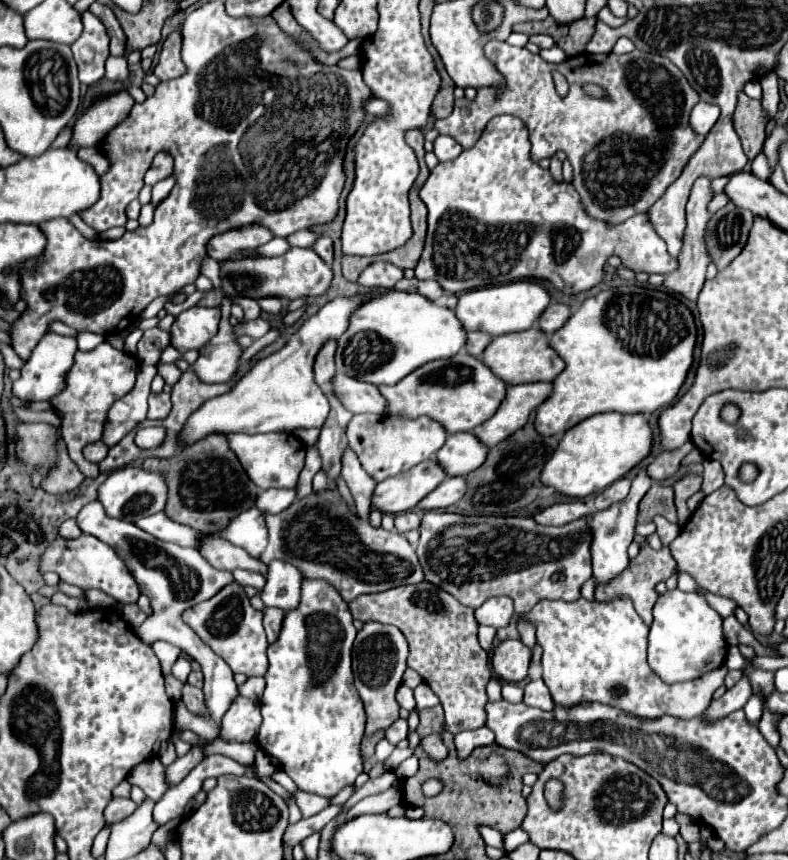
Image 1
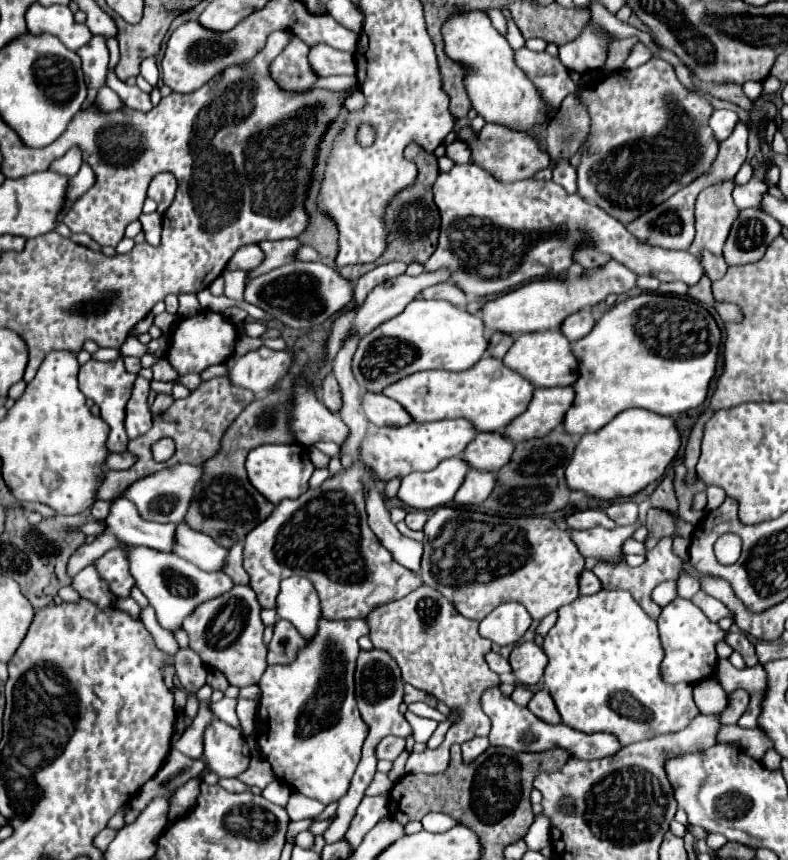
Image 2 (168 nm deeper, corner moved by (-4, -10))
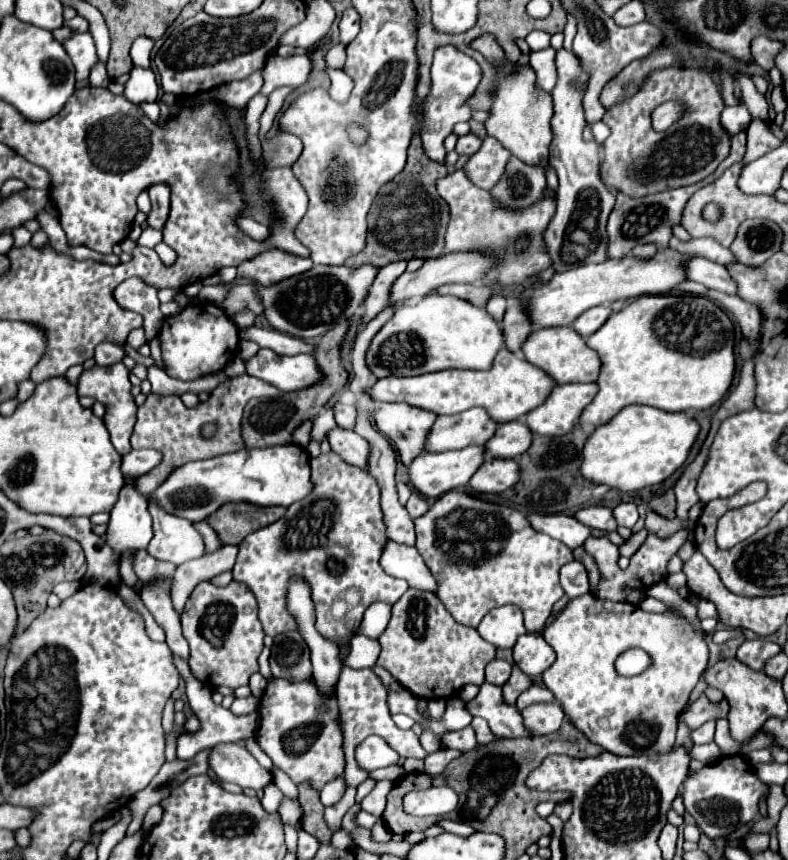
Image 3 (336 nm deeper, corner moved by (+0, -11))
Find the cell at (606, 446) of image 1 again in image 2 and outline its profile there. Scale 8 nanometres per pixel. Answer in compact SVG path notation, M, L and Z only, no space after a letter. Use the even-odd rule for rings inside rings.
M631 408L615 416L603 430L585 434L565 470L565 480L571 490L581 490L591 498L613 500L627 498L659 480L681 446L673 418Z

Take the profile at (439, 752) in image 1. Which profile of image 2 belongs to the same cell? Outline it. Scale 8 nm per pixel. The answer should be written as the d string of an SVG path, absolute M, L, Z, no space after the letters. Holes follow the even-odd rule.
M421 586L401 600L377 606L365 620L373 646L383 648L395 656L403 672L403 682L431 692L437 696L437 700L447 704L453 714L457 714L457 722L445 734L443 744L431 752L411 752L405 766L405 772L409 774L445 772L449 766L451 744L463 744L475 736L489 734L491 722L481 710L481 696L485 690L501 684L499 676L491 672L485 662L485 654L491 650L491 640L477 632L475 620L461 616L447 598L429 586Z

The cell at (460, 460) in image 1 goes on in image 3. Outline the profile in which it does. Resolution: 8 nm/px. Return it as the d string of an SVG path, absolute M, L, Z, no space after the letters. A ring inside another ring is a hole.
M501 423L491 443L487 441L487 455L491 457L519 457L533 443L533 433L525 423Z

